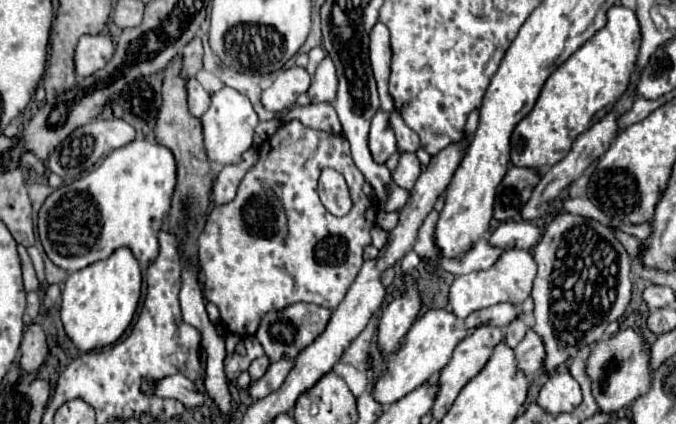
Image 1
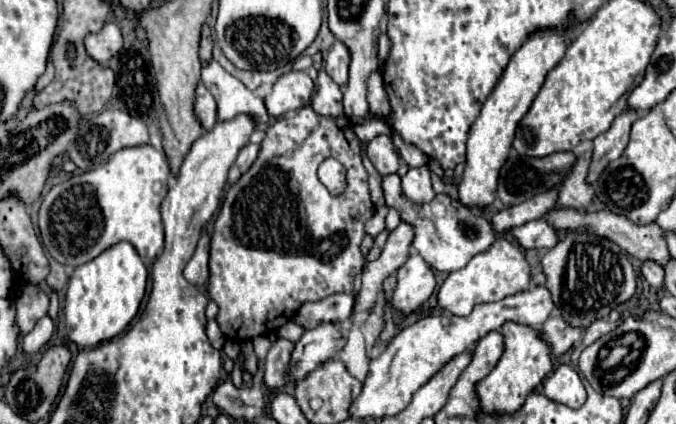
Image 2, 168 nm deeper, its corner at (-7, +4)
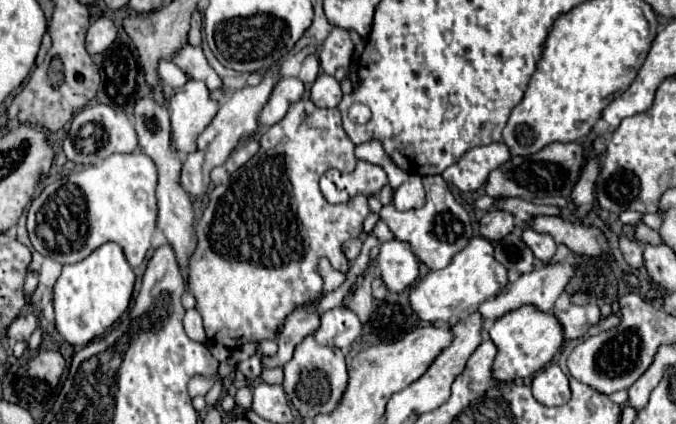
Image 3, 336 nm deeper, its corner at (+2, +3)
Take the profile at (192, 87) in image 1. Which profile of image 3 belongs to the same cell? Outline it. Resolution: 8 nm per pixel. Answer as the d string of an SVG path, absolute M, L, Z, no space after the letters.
M187 81L169 97L169 115L173 127L173 147L187 155L195 149L199 133L211 123L219 105L209 99L205 83Z

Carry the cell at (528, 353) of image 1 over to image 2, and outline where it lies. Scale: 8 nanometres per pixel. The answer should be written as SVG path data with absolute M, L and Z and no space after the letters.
M550 316L542 324L542 338L550 344L554 356L560 356L570 350L576 340L582 338L582 330L576 330L576 326L568 326L568 322L564 322L564 318L560 316Z

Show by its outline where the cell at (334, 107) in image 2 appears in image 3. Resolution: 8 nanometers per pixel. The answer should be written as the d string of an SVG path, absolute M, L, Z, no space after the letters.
M321 73L315 83L311 85L311 101L317 105L317 107L337 107L339 101L341 101L343 93L341 93L341 87L339 83L335 81L335 77L331 75L325 75Z

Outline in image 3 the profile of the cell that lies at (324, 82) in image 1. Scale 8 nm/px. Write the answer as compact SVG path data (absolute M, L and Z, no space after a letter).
M335 27L321 47L319 61L327 75L335 75L339 67L349 67L353 61L353 41L349 31Z

